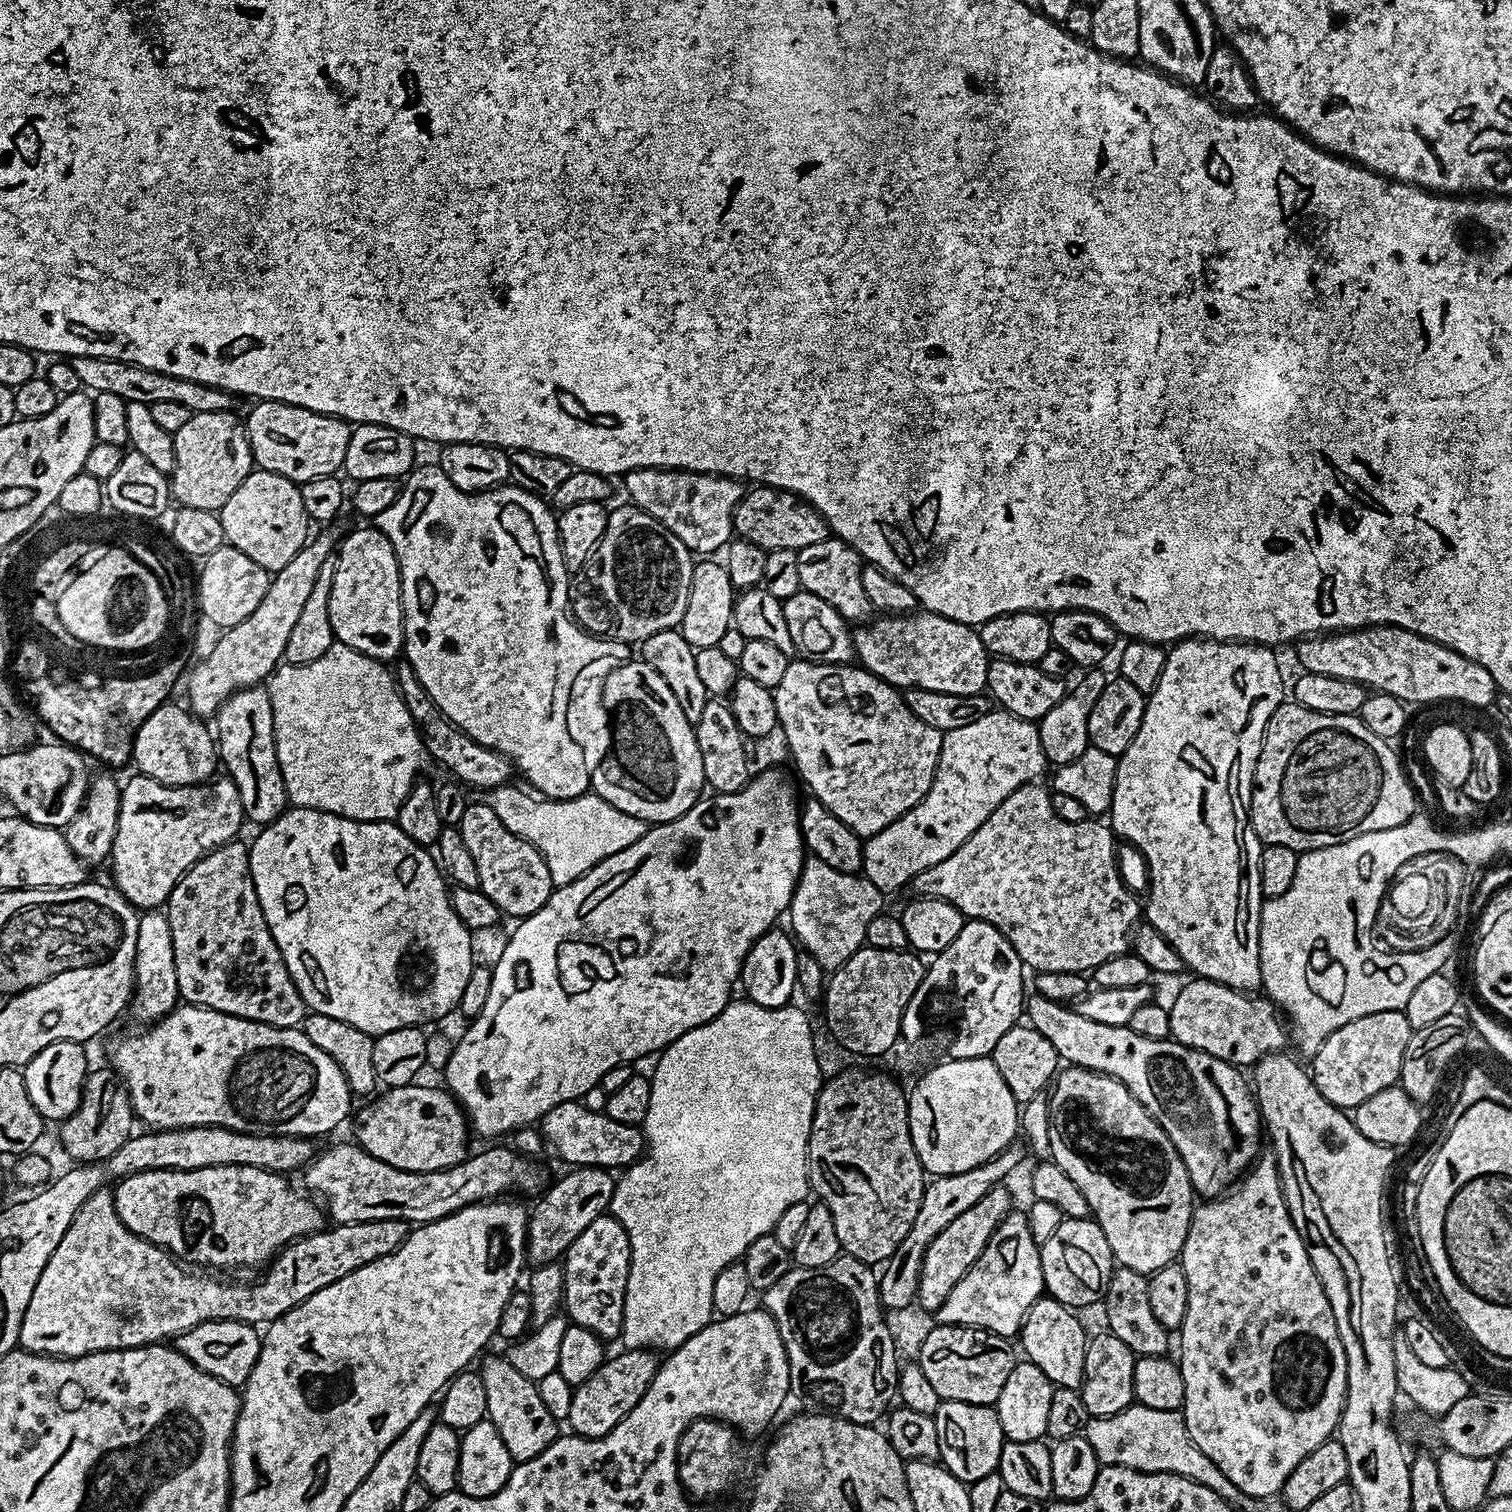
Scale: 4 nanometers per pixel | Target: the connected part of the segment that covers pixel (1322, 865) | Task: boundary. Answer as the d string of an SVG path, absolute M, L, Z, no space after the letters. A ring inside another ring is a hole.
M1417 814L1411 817L1411 819L1406 822L1402 822L1402 826L1390 826L1390 830L1374 830L1370 834L1358 834L1358 838L1350 838L1346 842L1338 842L1334 846L1326 846L1325 848L1319 848L1318 850L1310 850L1309 852L1301 852L1298 858L1298 871L1294 873L1294 883L1291 884L1290 890L1286 890L1286 894L1278 894L1277 896L1267 897L1261 903L1260 906L1260 982L1262 985L1263 995L1267 996L1277 1008L1280 1009L1281 1013L1286 1017L1287 1023L1290 1025L1290 1036L1296 1044L1305 1052L1308 1058L1315 1056L1317 1050L1322 1046L1322 1042L1326 1038L1330 1038L1330 1034L1334 1034L1334 1030L1338 1030L1338 1026L1346 1026L1346 1022L1354 1022L1354 1018L1366 1018L1366 1014L1378 1014L1379 1012L1385 1012L1386 1010L1394 1010L1395 1012L1401 1011L1406 1006L1406 1002L1410 1002L1410 994L1414 994L1414 986L1419 986L1423 980L1430 978L1432 972L1441 971L1445 967L1442 963L1442 958L1438 958L1438 954L1400 954L1400 953L1379 953L1376 948L1371 946L1371 930L1375 925L1376 915L1378 910L1383 905L1386 899L1386 893L1391 885L1391 879L1393 877L1393 871L1396 869L1403 861L1406 861L1415 856L1428 856L1431 852L1437 852L1438 850L1444 849L1444 831L1443 827L1438 826L1435 828L1430 821L1427 820L1423 814Z

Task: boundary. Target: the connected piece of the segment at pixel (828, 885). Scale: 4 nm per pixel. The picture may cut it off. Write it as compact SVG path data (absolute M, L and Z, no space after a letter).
M815 858L804 861L804 869L800 871L800 880L792 895L787 915L792 916L792 924L796 928L804 928L804 937L799 937L801 949L809 951L831 974L841 968L858 949L865 947L866 926L874 917L885 911L885 893L874 886L863 874L855 872L839 872L834 866L826 866L826 862Z

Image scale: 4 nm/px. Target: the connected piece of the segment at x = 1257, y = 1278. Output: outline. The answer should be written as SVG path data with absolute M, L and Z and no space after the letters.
M1261 1155L1252 1167L1228 1189L1227 1192L1205 1199L1195 1205L1190 1230L1186 1234L1186 1242L1182 1246L1178 1263L1186 1274L1186 1318L1178 1330L1180 1336L1180 1356L1178 1363L1182 1370L1182 1382L1186 1382L1186 1394L1182 1415L1184 1425L1198 1450L1238 1486L1248 1496L1272 1498L1283 1493L1284 1483L1294 1474L1298 1462L1318 1450L1322 1442L1333 1439L1339 1429L1340 1417L1344 1415L1344 1399L1348 1393L1346 1378L1346 1350L1342 1350L1342 1338L1338 1338L1338 1322L1334 1322L1334 1310L1330 1310L1330 1298L1326 1298L1326 1290L1310 1262L1310 1254L1304 1245L1300 1231L1290 1218L1288 1203L1284 1197L1284 1187L1280 1181L1280 1168L1276 1164L1275 1155Z

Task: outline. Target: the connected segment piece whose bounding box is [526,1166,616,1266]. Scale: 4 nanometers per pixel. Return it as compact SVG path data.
M585 1166L568 1172L549 1188L535 1207L531 1207L526 1256L533 1265L551 1264L561 1259L575 1238L590 1226L594 1218L603 1215L612 1203L616 1180L611 1171Z

